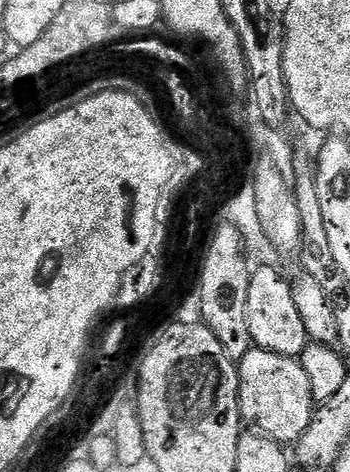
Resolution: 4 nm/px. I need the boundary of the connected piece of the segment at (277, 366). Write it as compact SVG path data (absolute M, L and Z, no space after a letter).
M254 347L238 364L238 400L243 424L250 423L255 432L275 439L283 445L297 444L298 438L308 429L310 418L314 416L316 404L312 397L312 385L308 385L308 373L304 373L301 362L297 358L280 353L266 351L262 347Z

